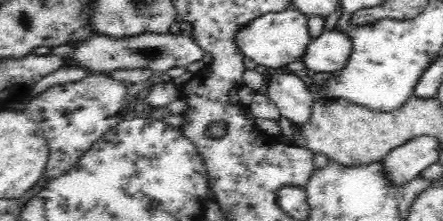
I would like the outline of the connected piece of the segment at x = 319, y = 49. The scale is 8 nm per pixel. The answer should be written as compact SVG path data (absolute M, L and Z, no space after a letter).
M332 29L313 37L302 56L303 64L315 73L339 72L348 62L352 42L348 34Z

